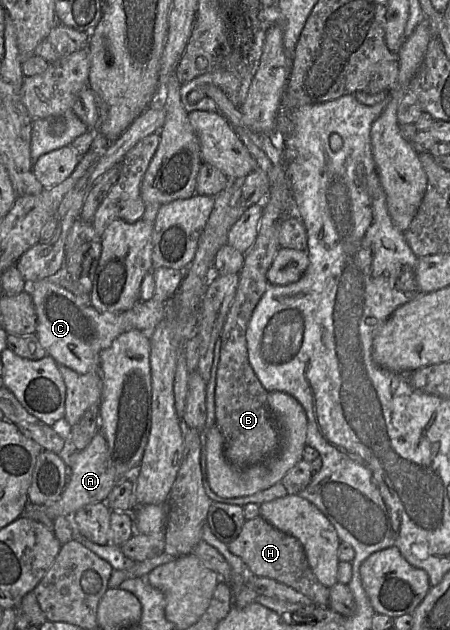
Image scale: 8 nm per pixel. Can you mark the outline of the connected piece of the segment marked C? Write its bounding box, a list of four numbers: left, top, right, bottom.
[31,278,167,374]

